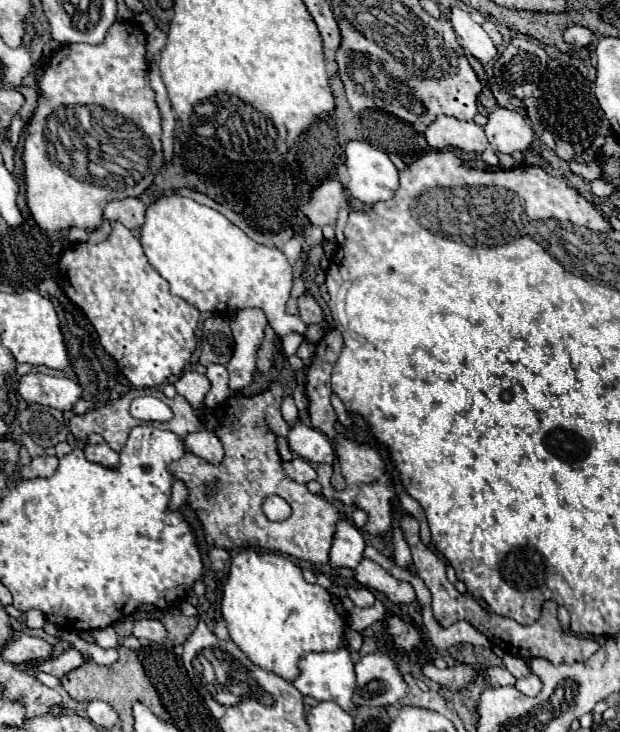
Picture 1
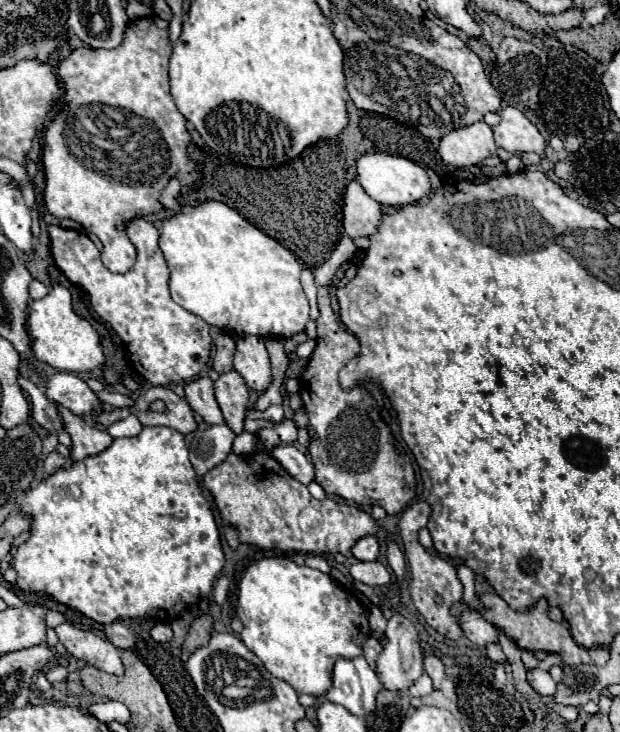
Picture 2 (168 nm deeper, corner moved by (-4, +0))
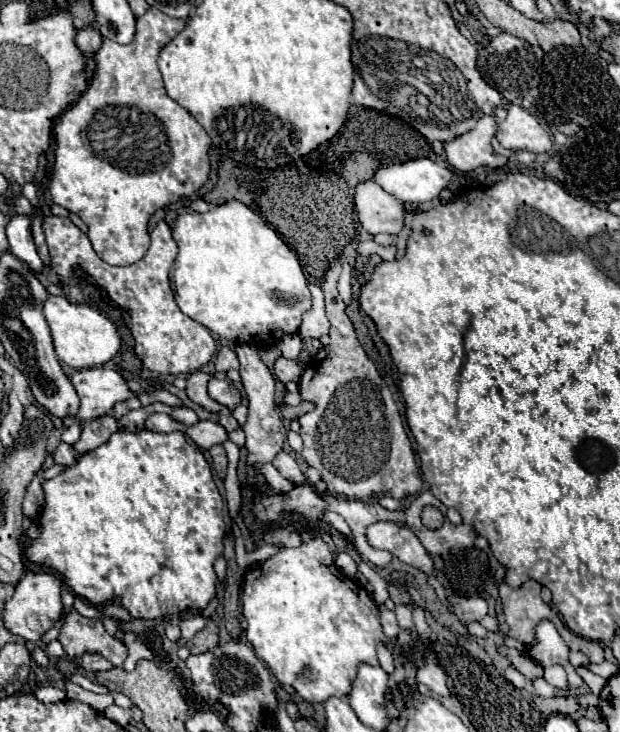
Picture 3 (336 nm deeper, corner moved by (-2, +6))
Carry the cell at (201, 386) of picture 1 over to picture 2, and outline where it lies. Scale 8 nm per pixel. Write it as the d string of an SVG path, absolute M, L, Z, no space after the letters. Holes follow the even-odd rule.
M200 377L192 383L186 383L184 389L186 389L186 401L206 423L210 425L224 423L222 411L214 397L214 383L210 377Z

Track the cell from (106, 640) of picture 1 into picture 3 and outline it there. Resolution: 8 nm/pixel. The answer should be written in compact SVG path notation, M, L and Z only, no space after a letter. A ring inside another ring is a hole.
M76 611L64 617L58 641L70 659L82 657L84 653L98 653L114 667L122 667L128 657L126 645L110 637L100 619L86 619Z

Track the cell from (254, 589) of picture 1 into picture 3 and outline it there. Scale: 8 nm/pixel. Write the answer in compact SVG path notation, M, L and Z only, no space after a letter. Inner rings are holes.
M320 537L296 549L282 549L264 561L262 567L252 569L242 587L242 615L248 621L246 639L252 643L256 655L282 685L292 685L310 703L324 703L332 695L346 697L358 663L378 665L376 643L384 639L378 607L364 587L332 573L332 555Z

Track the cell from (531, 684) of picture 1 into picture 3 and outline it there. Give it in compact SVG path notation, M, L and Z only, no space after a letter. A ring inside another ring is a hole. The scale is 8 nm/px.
M562 665L546 667L546 669L544 669L544 679L546 679L550 685L558 687L558 689L564 689L564 687L568 685L568 681L566 681L566 673L564 673L564 667L562 667Z

